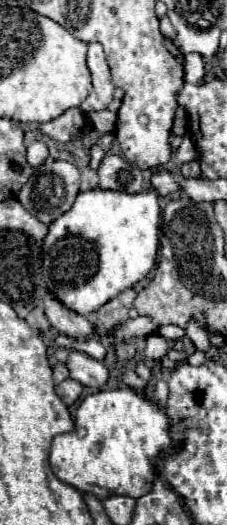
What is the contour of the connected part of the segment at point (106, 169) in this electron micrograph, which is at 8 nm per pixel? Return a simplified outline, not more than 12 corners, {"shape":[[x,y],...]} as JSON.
{"shape":[[107,154],[99,186],[137,194],[143,174],[121,156]]}

